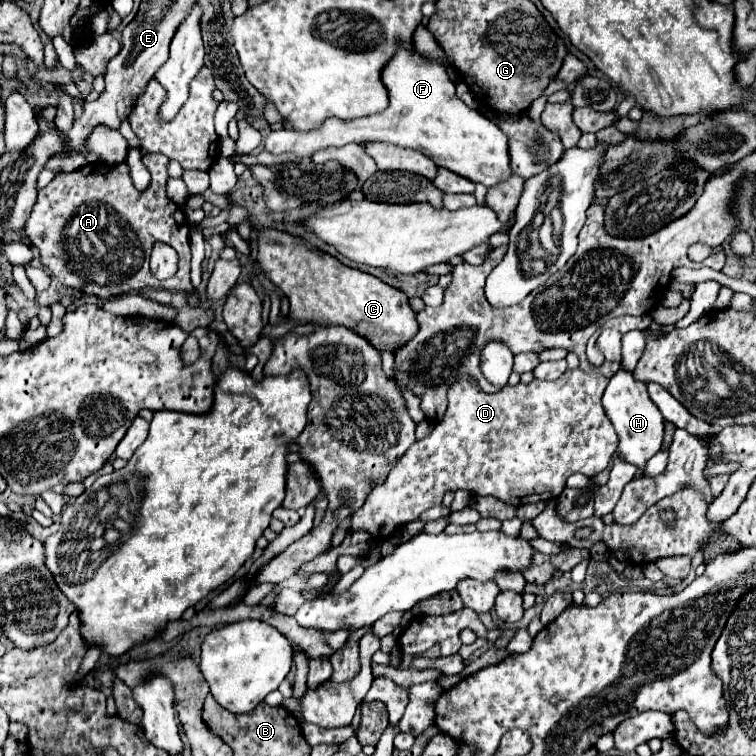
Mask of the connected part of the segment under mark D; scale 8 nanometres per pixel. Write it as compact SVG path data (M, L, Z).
M575 369L565 371L557 381L533 379L527 385L505 385L499 393L485 393L477 381L461 377L449 387L445 417L397 461L387 481L371 491L365 505L351 515L351 529L367 531L377 543L383 543L395 537L403 525L417 521L423 511L441 505L447 491L457 489L469 491L471 497L497 497L515 507L557 499L573 473L595 477L609 467L617 451L617 433L601 405L607 383L609 379L597 373L597 369L589 373Z

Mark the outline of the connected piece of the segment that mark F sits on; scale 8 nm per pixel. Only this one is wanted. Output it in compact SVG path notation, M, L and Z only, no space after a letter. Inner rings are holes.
M399 49L395 57L385 65L383 69L383 83L389 89L389 107L381 113L353 119L353 121L341 121L341 119L327 119L319 129L315 131L271 131L269 137L265 139L265 149L273 155L293 151L299 157L311 157L311 153L325 149L325 147L341 147L347 143L363 143L363 141L385 141L393 143L399 147L409 147L425 153L429 159L433 159L439 167L445 167L473 183L483 183L485 187L497 185L497 181L505 181L505 177L511 177L511 165L509 165L509 145L507 145L507 135L483 113L477 109L467 107L457 95L455 95L455 85L451 83L447 69L439 61L429 61L417 51L409 53L405 49Z

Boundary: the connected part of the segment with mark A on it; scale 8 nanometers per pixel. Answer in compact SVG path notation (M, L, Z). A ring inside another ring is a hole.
M159 153L143 157L153 181L145 193L133 187L129 167L89 163L73 173L59 173L47 187L39 191L37 205L25 225L25 235L39 249L41 263L59 279L61 285L77 289L99 299L119 293L139 291L143 287L163 287L193 293L191 285L191 247L189 221L165 193L169 159ZM157 243L169 243L179 253L179 271L165 281L151 277L149 255ZM129 275L129 277L125 277ZM123 279L123 281L121 281ZM119 283L119 285L117 285Z

